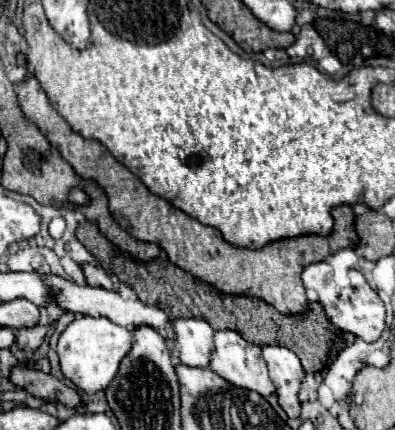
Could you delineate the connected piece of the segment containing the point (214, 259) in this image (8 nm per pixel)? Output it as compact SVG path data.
M28 76L24 82L16 84L16 94L24 116L40 128L40 132L48 138L48 142L54 148L58 148L62 158L70 162L76 174L82 178L94 180L106 192L112 218L128 234L132 234L142 242L158 244L168 254L170 262L190 272L192 276L212 284L224 294L254 296L272 304L282 314L300 314L308 306L304 284L300 280L302 270L308 264L320 262L326 256L334 254L336 248L338 250L354 248L358 242L358 236L354 232L354 212L350 210L350 206L344 204L332 210L334 228L328 236L306 234L296 238L284 238L284 240L266 244L264 248L258 248L258 250L236 248L224 242L222 234L216 228L204 226L196 218L184 214L182 210L176 210L168 200L152 194L140 180L136 184L136 176L126 166L122 166L100 142L84 140L80 134L76 134L66 124L66 120L52 108L52 104L48 102L48 96L44 94L44 90L40 88L34 76Z

